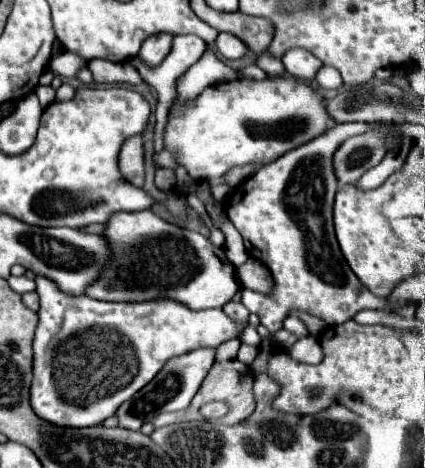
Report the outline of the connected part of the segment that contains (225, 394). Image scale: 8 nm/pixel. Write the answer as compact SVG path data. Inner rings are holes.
M232 359L232 361L222 361L222 363L214 363L214 367L210 369L210 373L206 375L202 387L200 387L198 393L194 395L190 407L186 407L186 411L162 413L162 415L158 415L158 417L154 419L152 425L154 425L154 427L162 427L162 425L180 423L180 421L196 421L196 419L202 419L200 407L206 405L206 403L212 403L212 401L222 401L222 403L226 403L226 405L230 407L228 413L226 413L222 419L218 419L218 421L222 421L222 423L226 423L226 425L240 423L240 421L244 421L244 419L254 411L254 407L256 407L256 401L254 401L254 395L252 395L252 381L254 381L252 371L250 371L244 363L240 363L240 361L236 361L236 359Z

